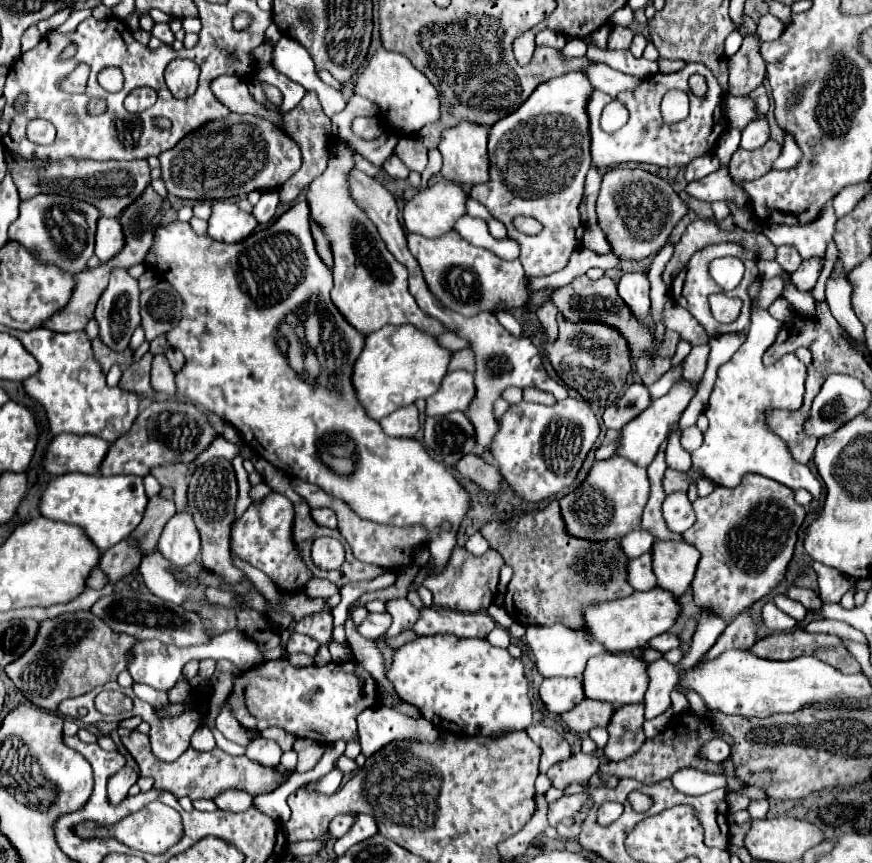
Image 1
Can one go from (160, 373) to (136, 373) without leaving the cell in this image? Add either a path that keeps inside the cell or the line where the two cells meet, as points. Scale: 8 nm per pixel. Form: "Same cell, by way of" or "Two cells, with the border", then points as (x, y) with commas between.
Two cells, with the border (154, 355), (154, 360), (150, 371), (150, 383), (151, 386), (156, 390), (156, 393), (160, 395)

